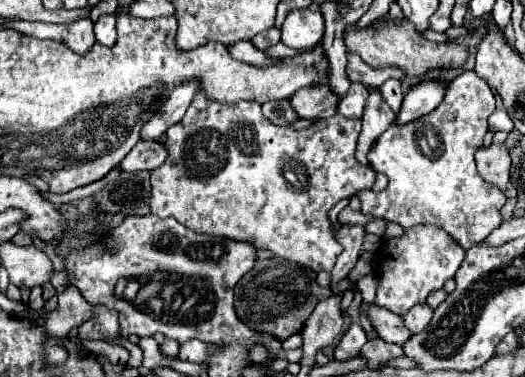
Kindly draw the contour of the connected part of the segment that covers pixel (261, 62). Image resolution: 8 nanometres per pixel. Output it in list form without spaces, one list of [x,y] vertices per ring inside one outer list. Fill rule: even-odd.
[[[235,42],[231,46],[227,46],[229,54],[235,58],[235,60],[241,60],[241,62],[253,62],[253,66],[265,66],[265,62],[279,62],[277,58],[269,58],[265,56],[261,50],[257,50],[251,42]]]

